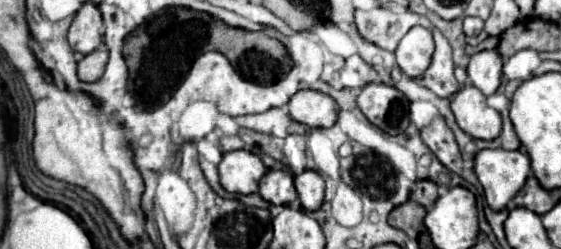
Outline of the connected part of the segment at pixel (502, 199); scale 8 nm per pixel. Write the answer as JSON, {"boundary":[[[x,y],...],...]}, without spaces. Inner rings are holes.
{"boundary":[[[482,150],[476,154],[474,172],[484,186],[492,210],[504,210],[530,174],[530,158],[520,150]]]}

